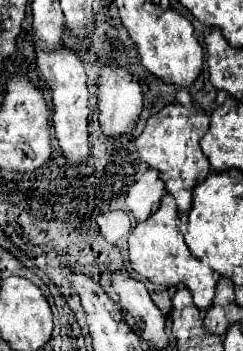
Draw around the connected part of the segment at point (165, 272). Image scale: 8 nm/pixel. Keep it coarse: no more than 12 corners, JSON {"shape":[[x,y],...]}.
{"shape":[[166,195],[128,235],[132,269],[154,285],[186,285],[212,307],[214,271],[180,233]]}

